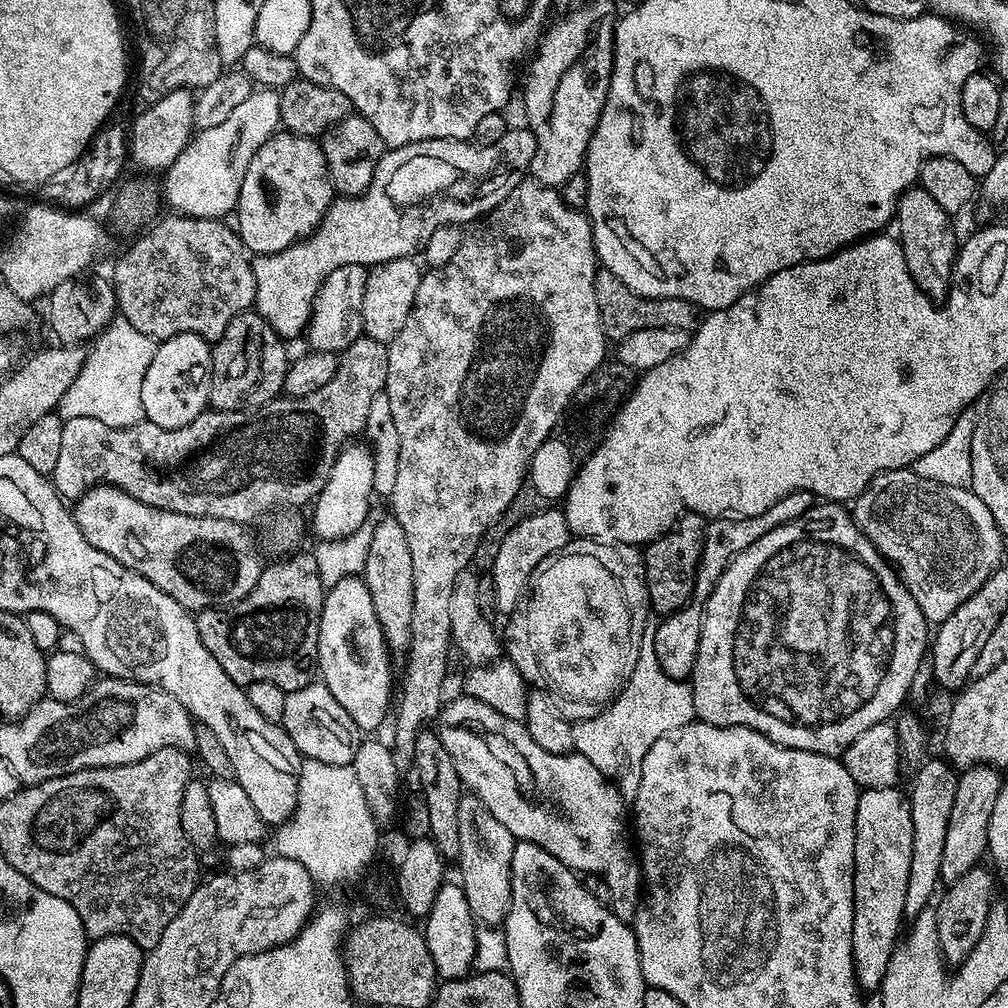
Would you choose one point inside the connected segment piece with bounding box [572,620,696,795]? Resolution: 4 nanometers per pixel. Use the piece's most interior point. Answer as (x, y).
(615, 740)

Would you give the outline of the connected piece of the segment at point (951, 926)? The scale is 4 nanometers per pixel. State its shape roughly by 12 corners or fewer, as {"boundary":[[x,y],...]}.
{"boundary":[[984,866],[935,905],[945,963],[958,968],[981,941],[996,894]]}

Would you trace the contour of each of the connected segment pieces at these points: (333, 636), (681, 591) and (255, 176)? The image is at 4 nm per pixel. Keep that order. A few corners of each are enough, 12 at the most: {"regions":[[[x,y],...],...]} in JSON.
{"regions":[[[347,576],[319,620],[321,681],[361,731],[385,710],[388,645]],[[685,512],[643,549],[657,617],[691,600],[709,521]],[[278,130],[248,164],[234,224],[269,256],[333,199],[323,147]]]}

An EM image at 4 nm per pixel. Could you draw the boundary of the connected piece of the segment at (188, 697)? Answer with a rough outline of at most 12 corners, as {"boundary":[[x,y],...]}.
{"boundary":[[16,464],[48,612],[97,673],[166,690],[226,746],[265,825],[302,757],[202,646],[193,613],[102,554]]}

